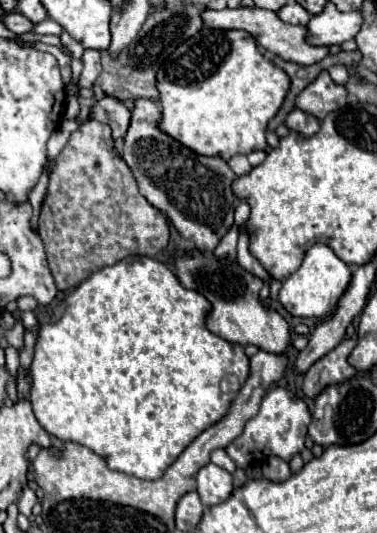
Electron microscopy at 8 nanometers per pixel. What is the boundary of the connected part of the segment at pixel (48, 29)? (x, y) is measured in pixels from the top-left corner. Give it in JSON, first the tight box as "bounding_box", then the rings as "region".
{"bounding_box":[30,19,62,35],"region":[[[46,19],[44,23],[38,23],[30,33],[36,33],[36,35],[60,35],[62,33],[62,27],[56,21]]]}

